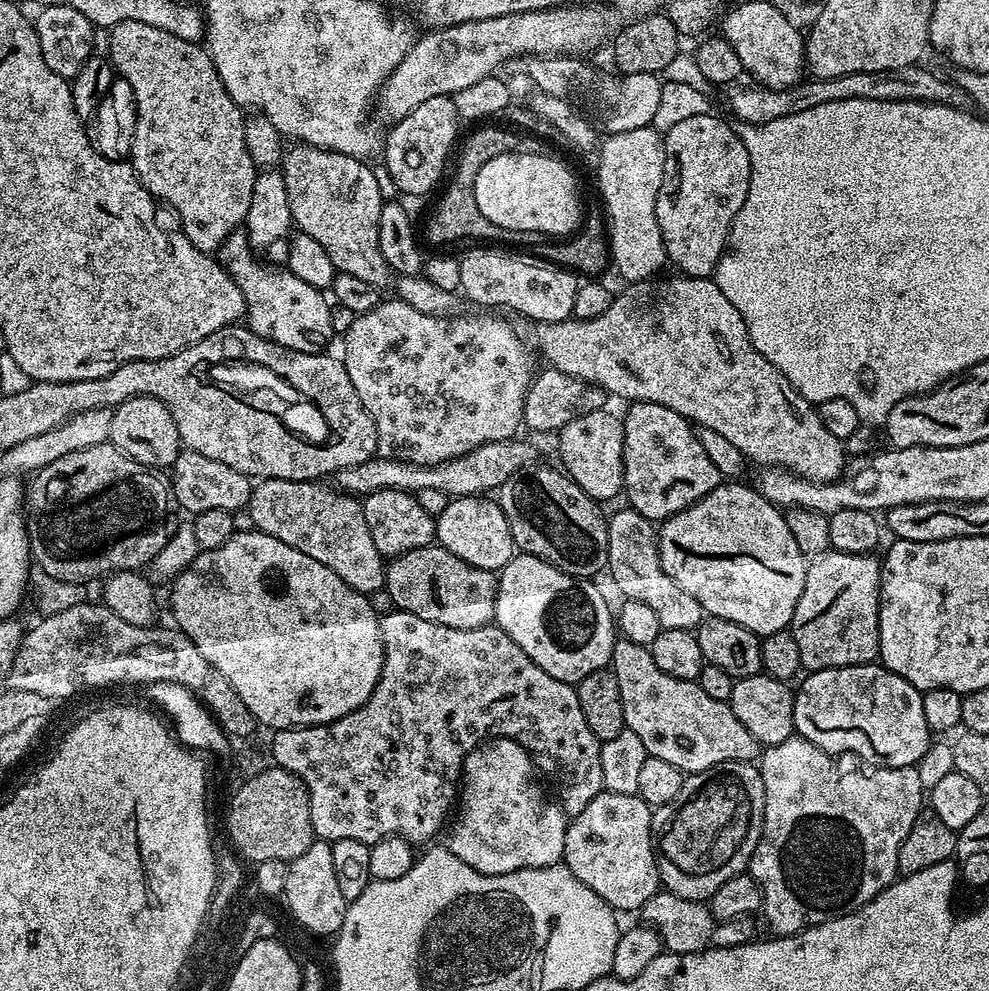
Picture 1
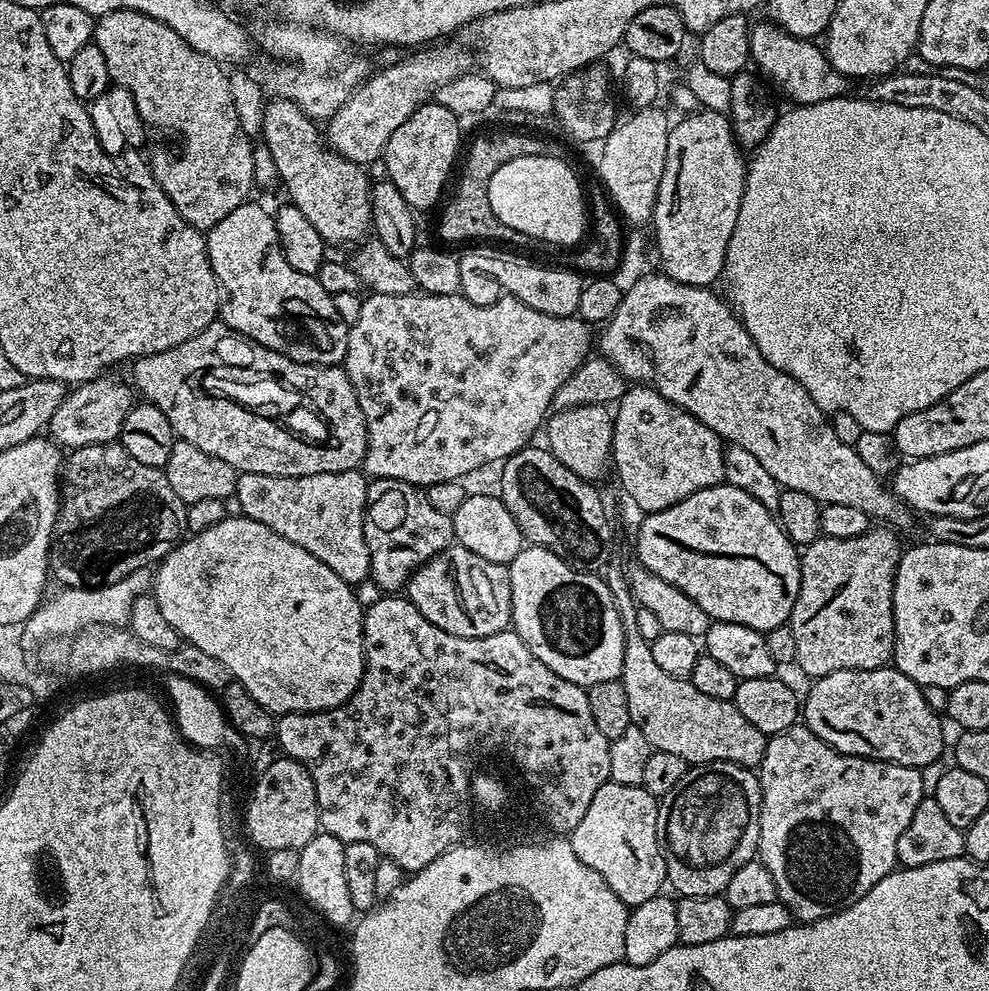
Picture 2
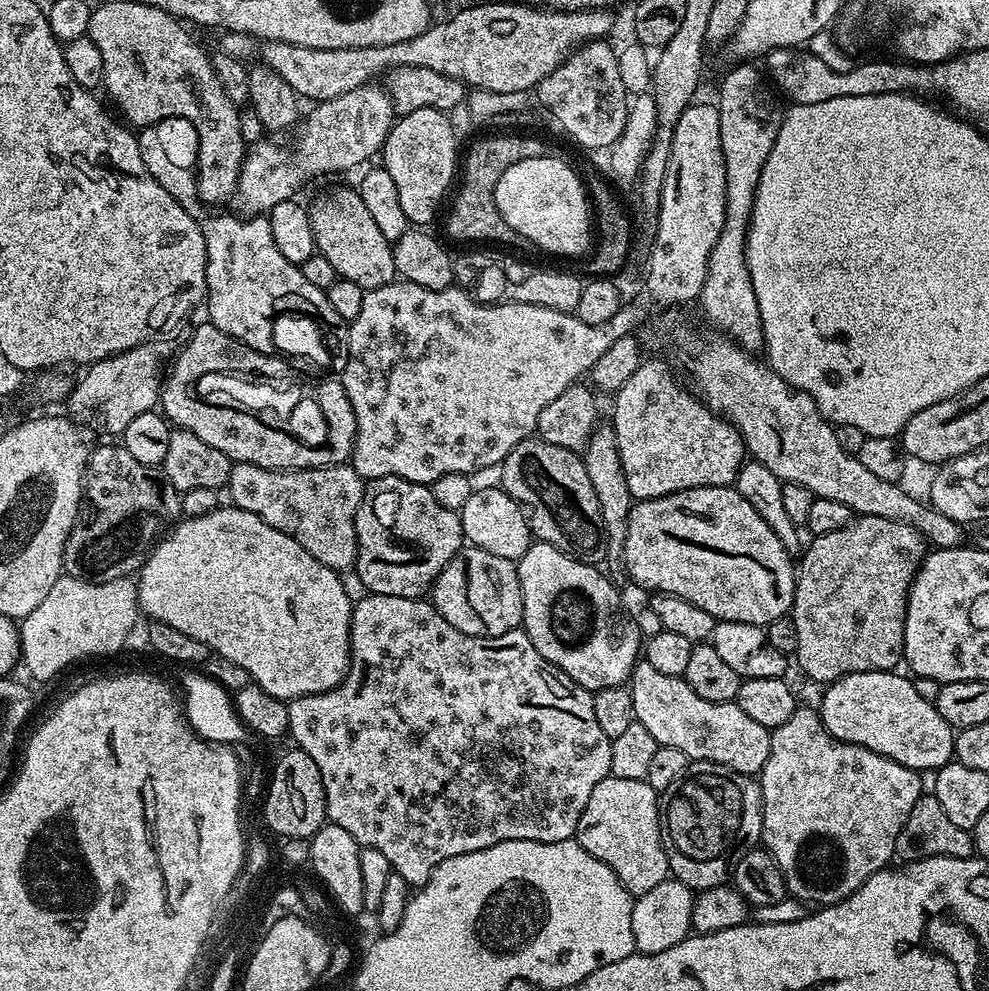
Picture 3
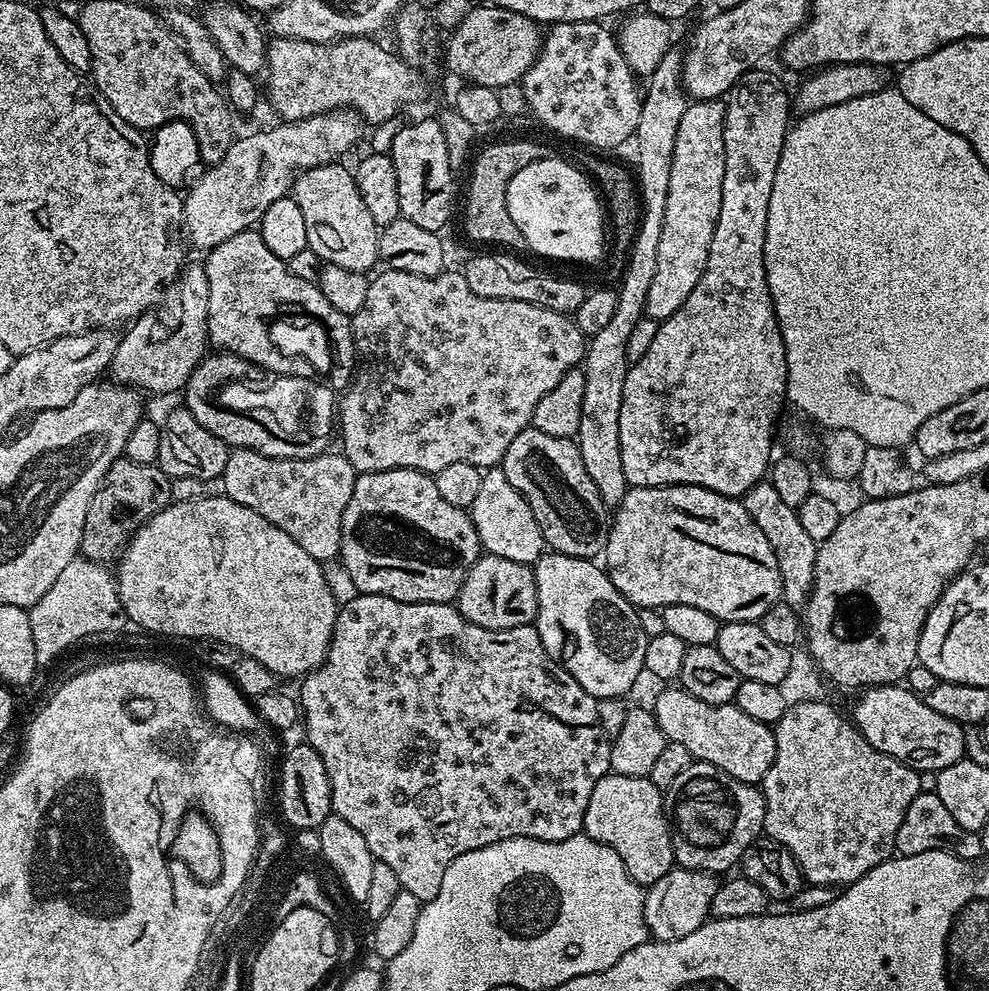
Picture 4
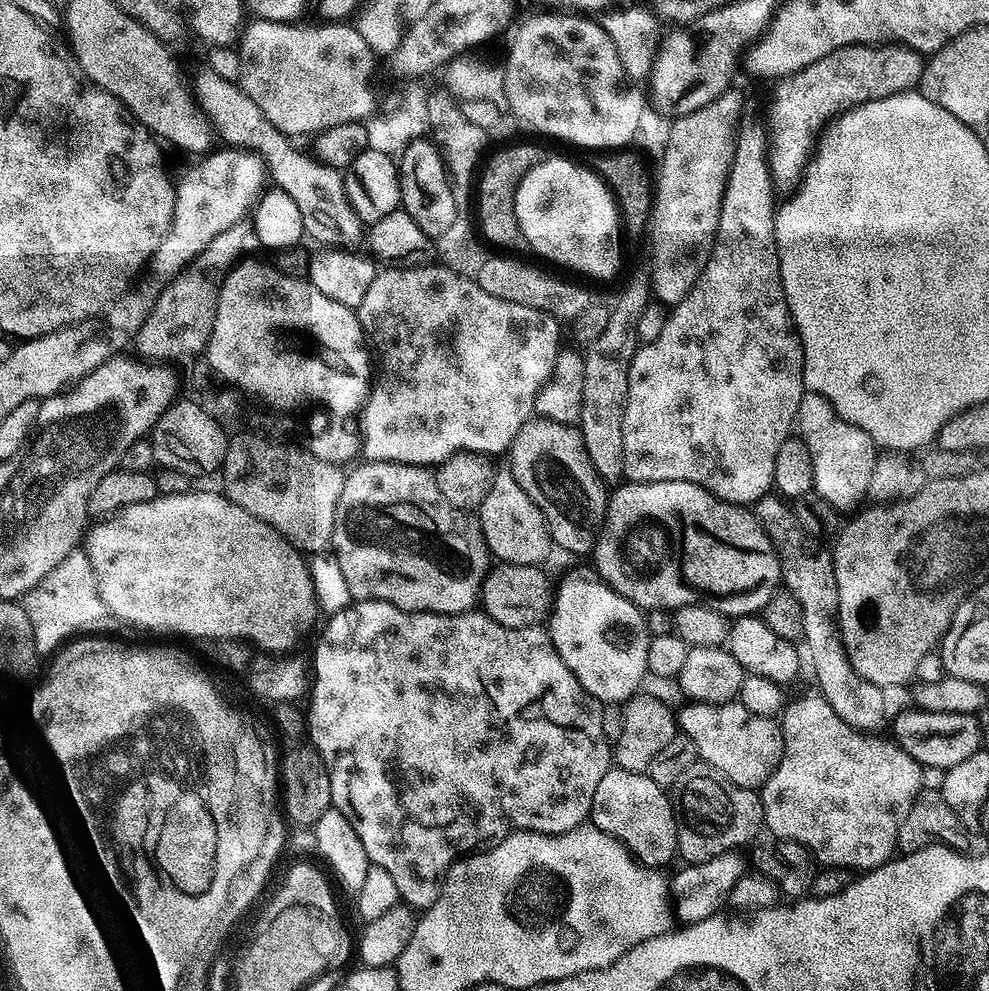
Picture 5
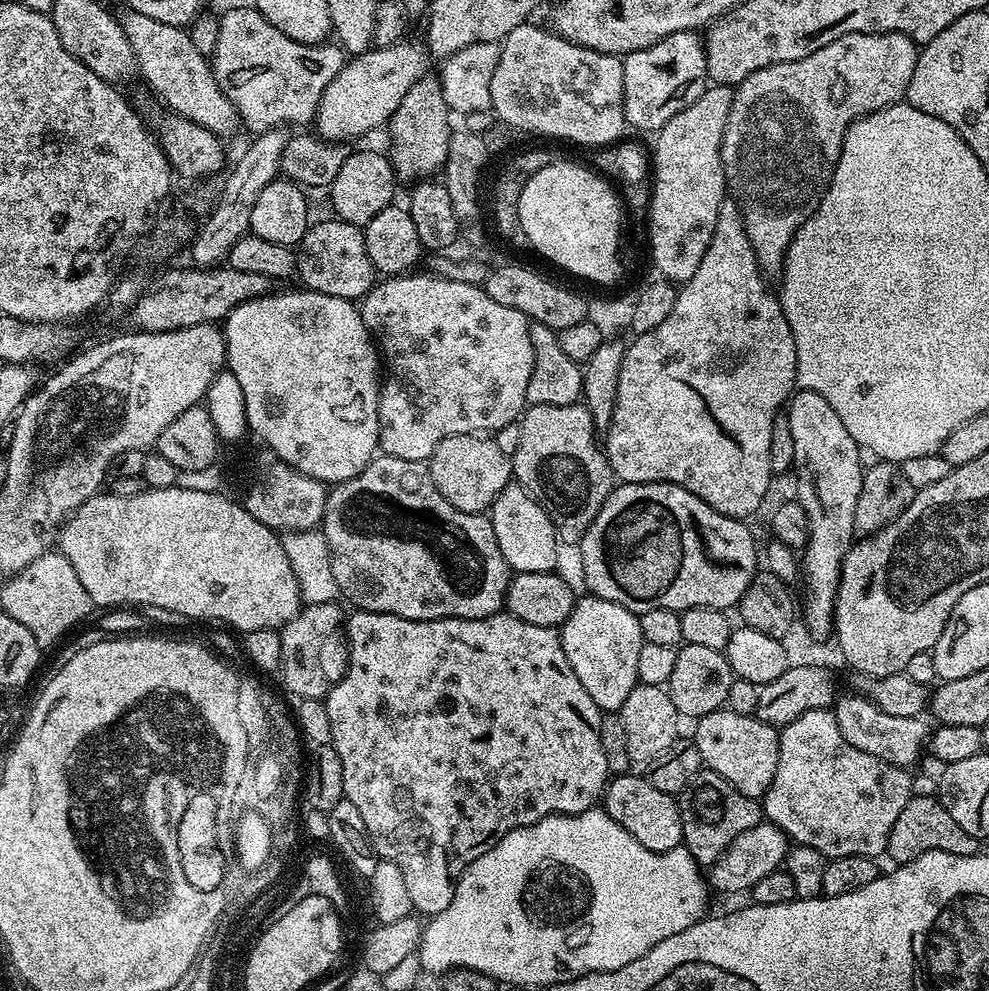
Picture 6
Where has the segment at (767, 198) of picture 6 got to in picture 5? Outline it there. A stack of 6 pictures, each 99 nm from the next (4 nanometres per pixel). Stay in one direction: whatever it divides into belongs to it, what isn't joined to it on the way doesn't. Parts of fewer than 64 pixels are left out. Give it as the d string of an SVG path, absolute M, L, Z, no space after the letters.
M851 44L845 48L834 50L830 54L826 54L826 58L818 58L818 62L810 62L810 66L798 70L793 76L784 76L781 80L775 81L773 88L776 89L773 90L772 97L768 100L768 113L764 116L764 124L768 127L768 134L766 133L768 173L771 176L773 189L775 189L777 193L786 192L784 194L796 192L800 186L800 181L804 178L804 173L808 167L808 161L813 155L814 149L817 147L820 133L823 132L826 125L835 120L841 112L849 112L851 108L856 108L860 104L874 102L875 100L881 100L882 98L890 98L899 92L909 91L909 89L919 81L921 71L921 53L914 51L913 48L906 48L899 44Z

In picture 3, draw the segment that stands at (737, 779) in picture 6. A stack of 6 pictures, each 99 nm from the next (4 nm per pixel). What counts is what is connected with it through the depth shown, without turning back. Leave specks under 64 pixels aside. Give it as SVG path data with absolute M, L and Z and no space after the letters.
M643 659L632 670L630 687L635 723L646 726L646 730L654 734L657 745L674 746L674 750L682 750L689 761L709 760L741 772L743 776L755 777L763 770L770 754L771 731L742 714L735 702L706 702L706 698L698 698L681 677L662 674Z

